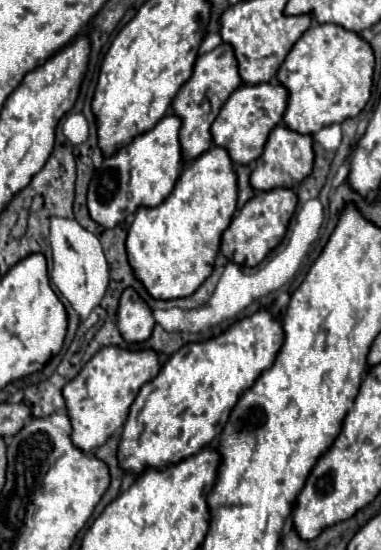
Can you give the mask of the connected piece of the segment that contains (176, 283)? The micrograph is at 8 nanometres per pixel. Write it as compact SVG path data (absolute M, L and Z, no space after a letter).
M212 148L184 166L172 194L156 208L138 208L128 230L126 252L134 276L156 300L194 294L212 274L222 232L236 212L236 176L224 148Z

